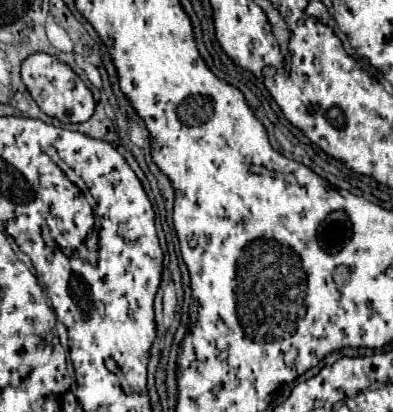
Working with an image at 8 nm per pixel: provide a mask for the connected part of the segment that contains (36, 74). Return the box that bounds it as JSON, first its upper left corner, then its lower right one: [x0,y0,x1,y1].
[21,53,95,123]

